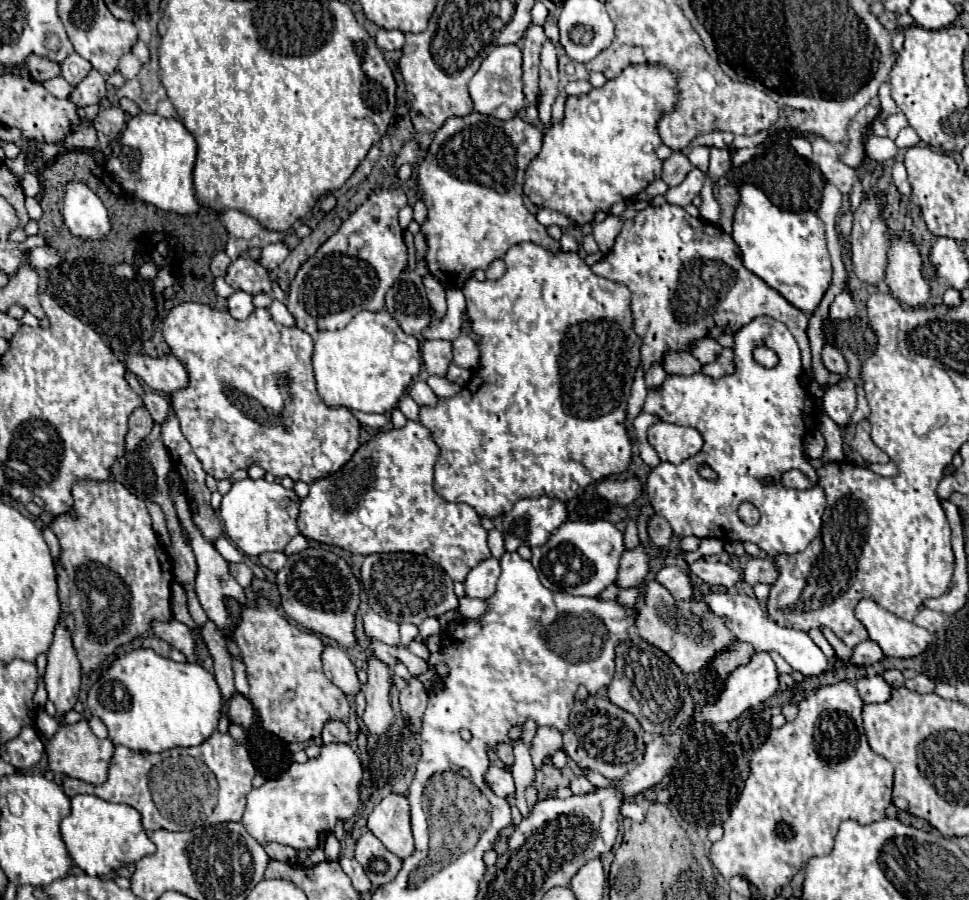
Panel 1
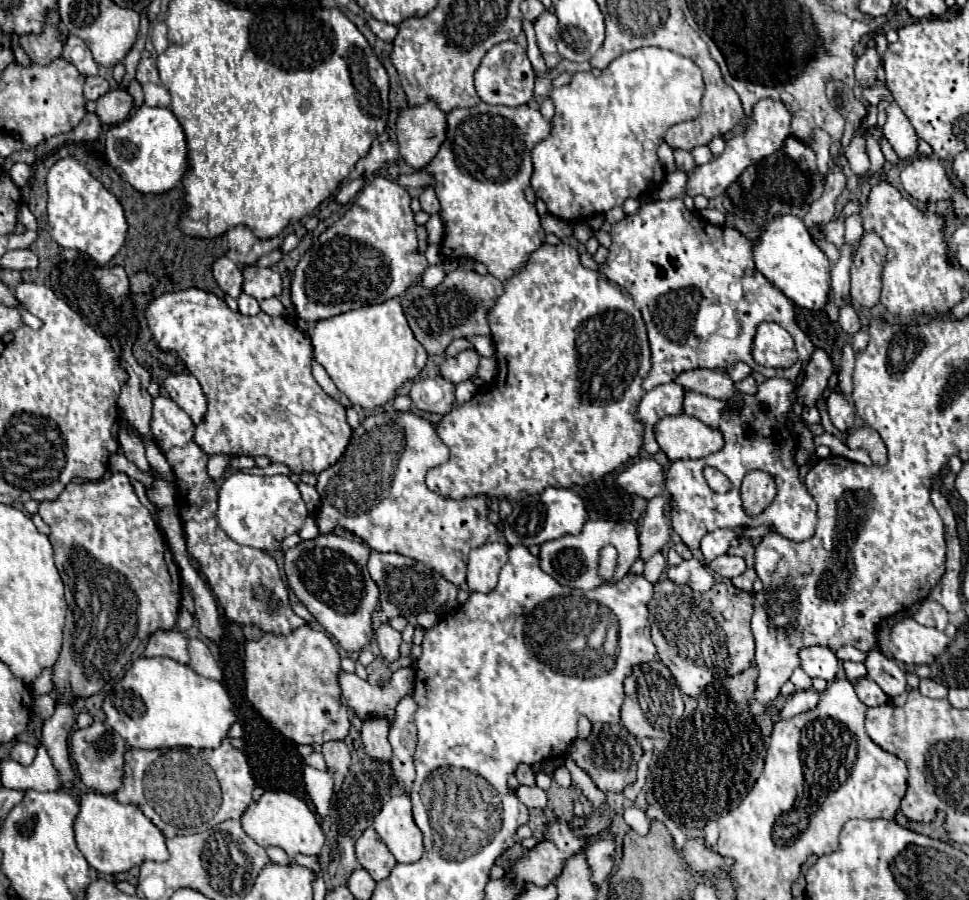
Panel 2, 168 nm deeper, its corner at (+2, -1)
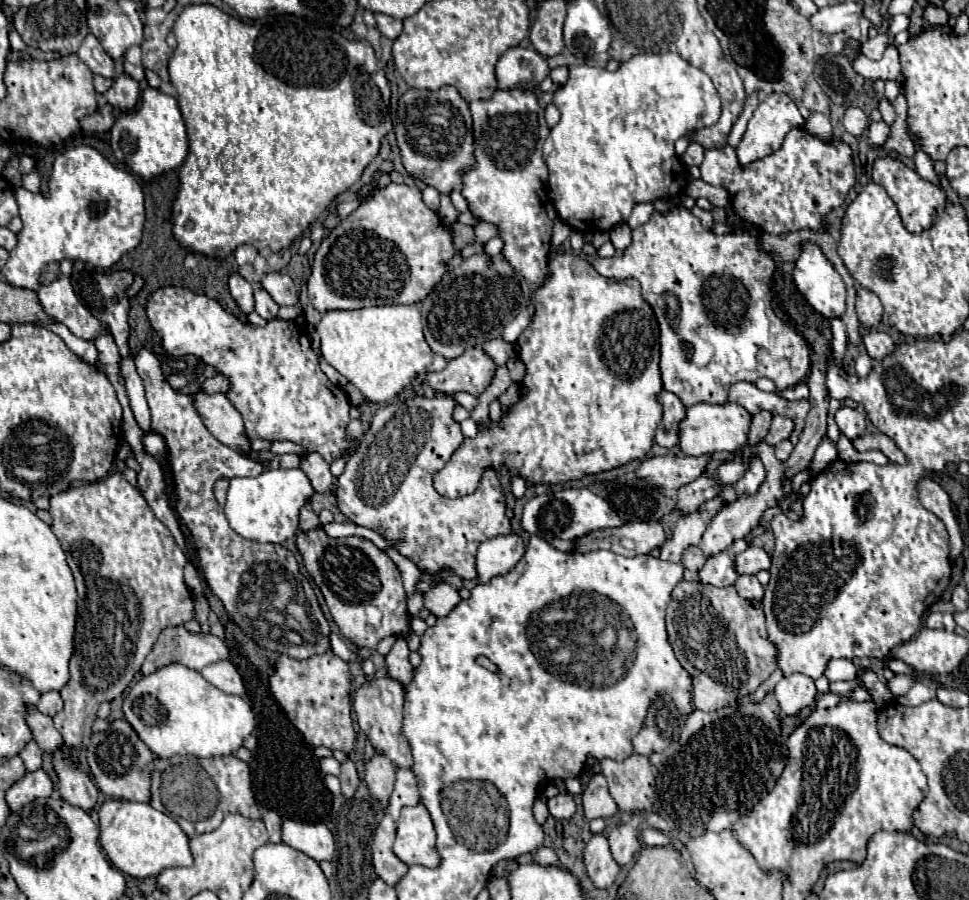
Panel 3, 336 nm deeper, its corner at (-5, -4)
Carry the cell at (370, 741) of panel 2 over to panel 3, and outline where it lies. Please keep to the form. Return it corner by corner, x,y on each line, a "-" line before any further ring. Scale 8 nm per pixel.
375,754
369,764
365,764
365,784
371,792
371,796
379,802
381,808
389,806
389,796
393,792
395,784
395,768
393,764
381,756

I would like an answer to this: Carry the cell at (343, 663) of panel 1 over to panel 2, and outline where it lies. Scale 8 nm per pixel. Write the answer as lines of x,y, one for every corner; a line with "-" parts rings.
410,667
394,671
392,679
384,687
374,687
368,681
362,681
356,673
340,671
338,683
344,701
360,719
370,715
384,715
392,719
396,703
414,689
414,671

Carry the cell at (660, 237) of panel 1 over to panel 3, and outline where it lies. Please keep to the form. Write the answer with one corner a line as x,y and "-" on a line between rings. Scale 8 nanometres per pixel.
677,206
673,208
667,216
663,214
653,214
651,220
639,228
633,230
633,244
625,250
623,258
595,258
593,260
593,268
601,274
601,276
607,276
607,278
615,278
615,280
625,280
625,278
635,278
641,282
641,288
643,288
643,298
651,304
657,320
659,320
659,330
661,330
661,376
663,376
663,386
665,390
677,394
683,404
689,408
693,404
699,404
699,402
709,402
709,404
725,404
727,402
727,392
729,388
739,382
739,380
745,380
745,382
755,382
757,378
765,376
769,380
775,382
777,390
785,390
785,388
791,388
799,382
803,382
809,374
809,368
811,368
811,360
809,360
809,346
807,342
799,336
799,334
777,334
779,332
779,318
775,316
773,308
771,308
771,298
769,298
769,278
771,274
775,272
775,264
773,264
773,258
765,252
759,250
757,246
757,238
743,232
743,234
723,234
723,236
715,236
713,232
705,230
699,222
699,218
695,218
687,208
683,206

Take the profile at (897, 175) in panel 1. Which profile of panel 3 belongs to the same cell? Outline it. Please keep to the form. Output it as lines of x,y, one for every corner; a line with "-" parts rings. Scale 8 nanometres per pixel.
887,98
879,100
879,112
883,116
883,122
893,124
893,120
895,120
895,108
893,108
893,104

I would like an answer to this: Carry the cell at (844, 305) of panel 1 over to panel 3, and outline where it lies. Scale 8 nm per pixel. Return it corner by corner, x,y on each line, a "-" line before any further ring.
877,330
865,332
863,342
865,342
865,348
867,348
867,352
869,352
869,356
871,356
873,360
883,360
883,358
889,356
889,352
893,352
893,348
895,348
893,338
891,338
889,334
877,332

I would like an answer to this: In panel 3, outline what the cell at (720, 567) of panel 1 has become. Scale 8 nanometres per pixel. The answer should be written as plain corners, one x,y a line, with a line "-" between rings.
749,546
745,552
735,556
735,568
739,574
757,574
759,570
771,568
771,556
759,546

